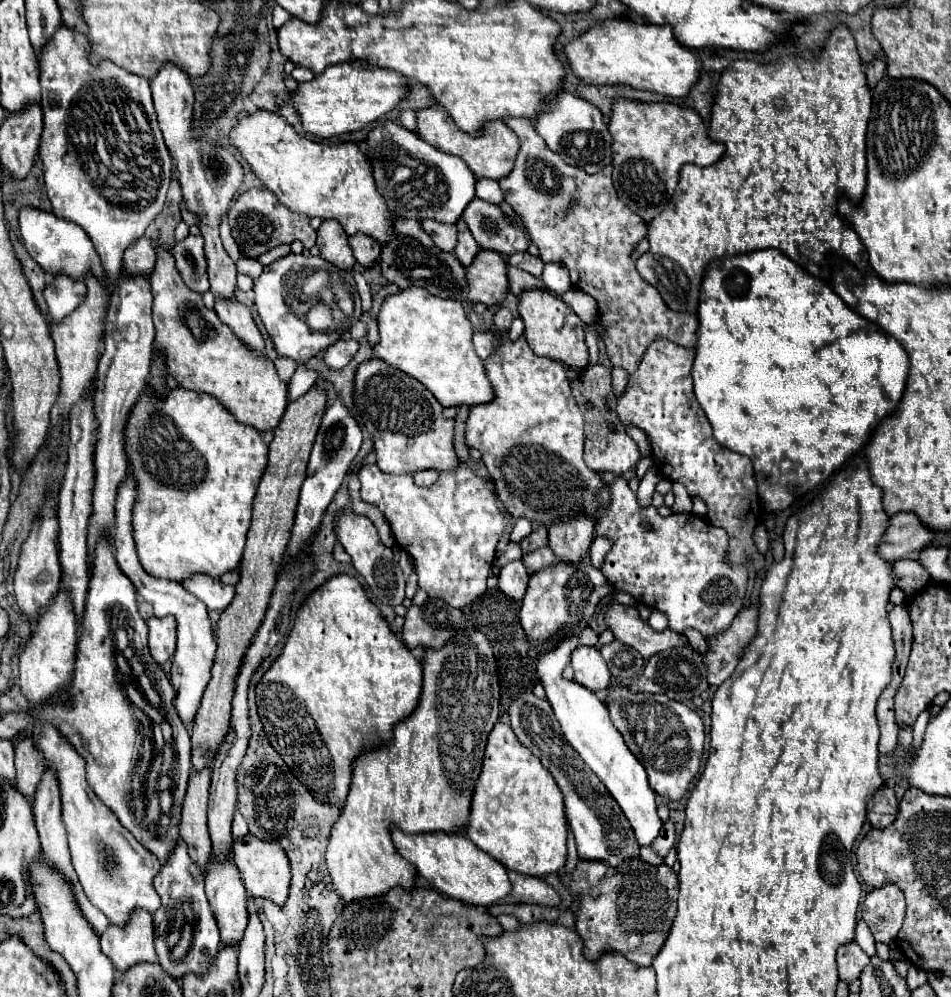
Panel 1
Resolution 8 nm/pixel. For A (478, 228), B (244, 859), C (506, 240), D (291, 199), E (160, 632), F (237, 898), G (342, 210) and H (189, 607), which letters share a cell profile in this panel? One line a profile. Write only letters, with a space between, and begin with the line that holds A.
A C
B
D G
E
F
H

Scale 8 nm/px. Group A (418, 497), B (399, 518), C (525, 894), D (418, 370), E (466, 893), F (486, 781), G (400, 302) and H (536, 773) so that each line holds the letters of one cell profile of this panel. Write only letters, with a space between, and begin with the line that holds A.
A B
C
D G
E
F H

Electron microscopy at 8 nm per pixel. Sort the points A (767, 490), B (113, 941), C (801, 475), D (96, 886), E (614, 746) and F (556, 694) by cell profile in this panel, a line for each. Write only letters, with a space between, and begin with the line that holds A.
A C
B
D
E F

